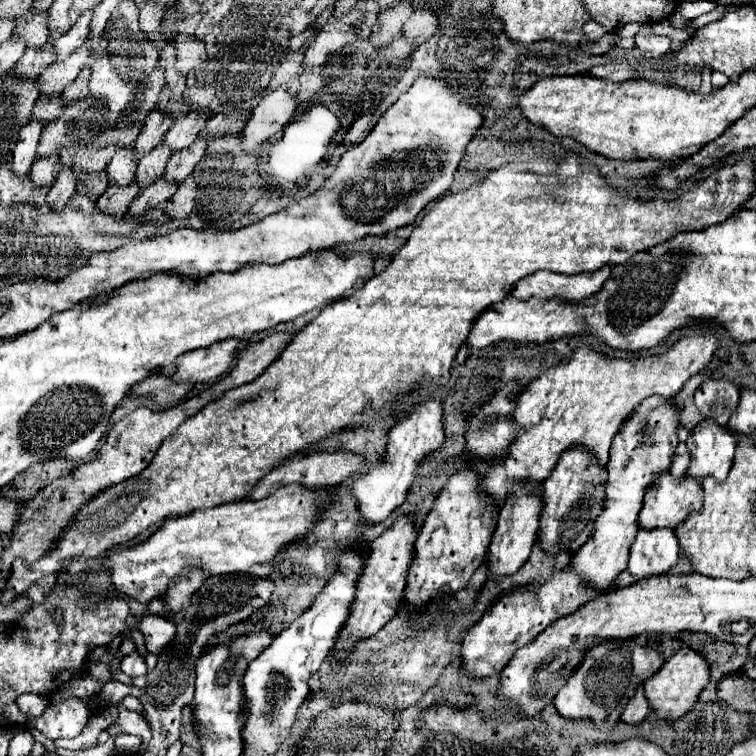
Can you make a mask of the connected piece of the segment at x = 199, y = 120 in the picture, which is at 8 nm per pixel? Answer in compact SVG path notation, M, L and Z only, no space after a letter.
M193 110L185 116L181 116L179 120L175 120L175 124L169 128L169 132L165 134L165 144L175 152L175 150L183 150L189 148L189 144L193 144L193 140L199 136L199 132L205 128L205 122L209 118L209 110Z

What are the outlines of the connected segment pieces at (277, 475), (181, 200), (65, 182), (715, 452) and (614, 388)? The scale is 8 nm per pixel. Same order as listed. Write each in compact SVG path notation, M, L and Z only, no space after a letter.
M315 452L313 456L307 456L307 458L297 458L297 460L289 460L287 464L271 470L267 476L263 476L261 482L255 484L255 488L251 490L249 494L249 500L259 500L259 498L265 498L269 494L273 494L275 490L279 490L281 486L287 486L287 484L303 484L307 488L313 488L313 490L319 490L319 488L325 488L325 486L335 486L335 484L341 484L343 480L347 480L351 474L357 474L361 472L361 466L359 466L359 460L361 456L357 454L351 454L351 452Z
M189 176L187 180L183 180L183 184L179 184L177 192L165 204L165 214L169 218L187 218L195 206L195 196L197 196L197 184L193 176Z
M63 170L55 184L51 186L49 190L49 196L47 196L47 202L53 206L53 208L63 208L63 204L75 194L75 176L71 170Z
M705 420L691 432L685 443L691 452L687 474L697 478L715 476L717 482L723 482L727 478L737 446L737 438L729 428Z
M695 332L679 338L665 354L659 356L641 354L635 358L613 358L593 350L591 346L575 348L565 362L561 360L545 370L517 398L513 418L519 432L509 448L507 460L493 468L487 464L477 466L483 476L483 490L501 504L509 494L509 482L543 482L555 468L559 456L573 444L589 448L601 464L607 464L613 436L639 402L653 394L673 398L693 374L701 372L709 364L717 346L717 332Z

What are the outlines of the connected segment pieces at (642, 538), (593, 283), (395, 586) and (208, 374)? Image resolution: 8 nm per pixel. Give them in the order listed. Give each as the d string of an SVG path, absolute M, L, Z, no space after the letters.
M641 528L629 550L629 572L643 580L667 572L677 562L679 540L671 528Z
M603 266L601 270L591 274L573 274L573 276L539 270L519 280L519 284L515 284L509 296L519 300L527 300L531 296L537 296L541 300L549 300L549 298L581 300L585 296L599 292L603 282L609 278L609 272L611 272L611 266Z
M401 514L377 540L373 540L371 552L365 560L365 570L363 570L359 584L357 584L357 594L355 594L355 602L351 606L351 616L349 616L345 628L339 634L339 640L335 644L337 654L339 654L337 656L339 662L347 660L345 654L351 652L351 648L355 646L357 640L373 636L377 630L381 630L395 616L395 612L403 600L403 590L407 586L409 566L415 558L415 540L419 536L417 532L419 532L419 528L415 526L415 516Z
M227 338L221 342L215 342L207 348L197 348L191 352L185 352L177 358L177 372L173 374L175 382L209 382L211 378L217 378L225 372L229 372L235 366L237 352L245 346L243 338Z

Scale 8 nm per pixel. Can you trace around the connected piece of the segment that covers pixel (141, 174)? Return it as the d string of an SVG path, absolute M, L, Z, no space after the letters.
M157 144L149 154L145 154L139 164L137 164L137 174L135 174L135 180L141 184L141 190L145 186L149 186L151 182L155 182L161 174L163 174L163 168L167 166L167 160L171 158L171 150L165 148L165 144Z

